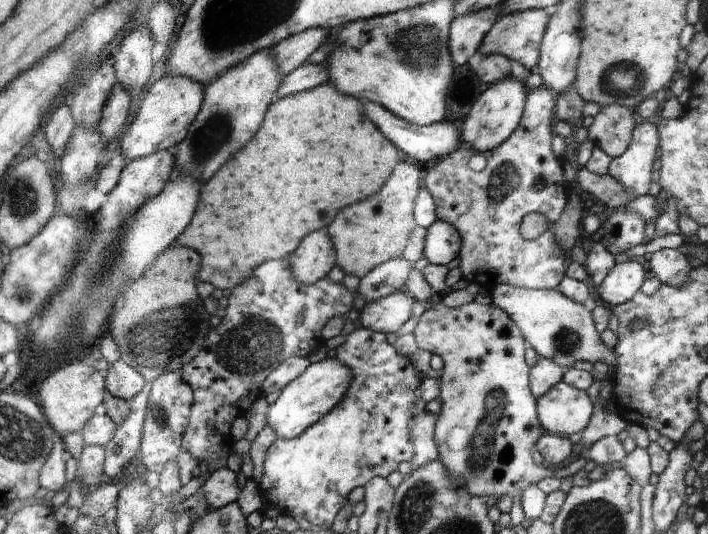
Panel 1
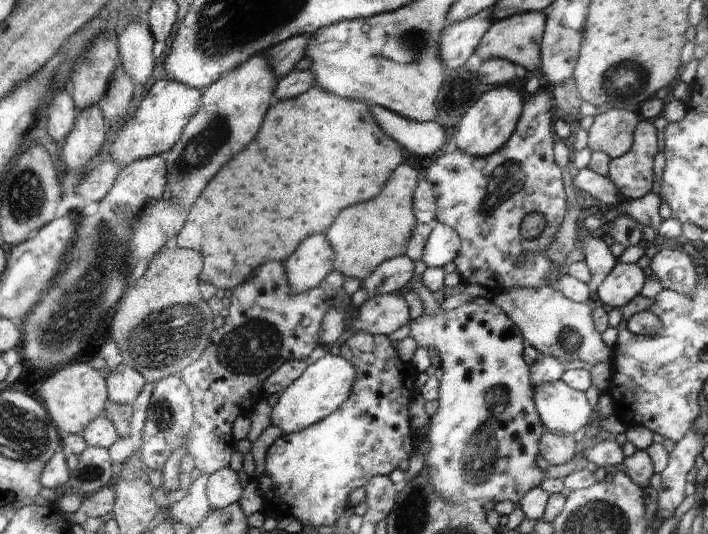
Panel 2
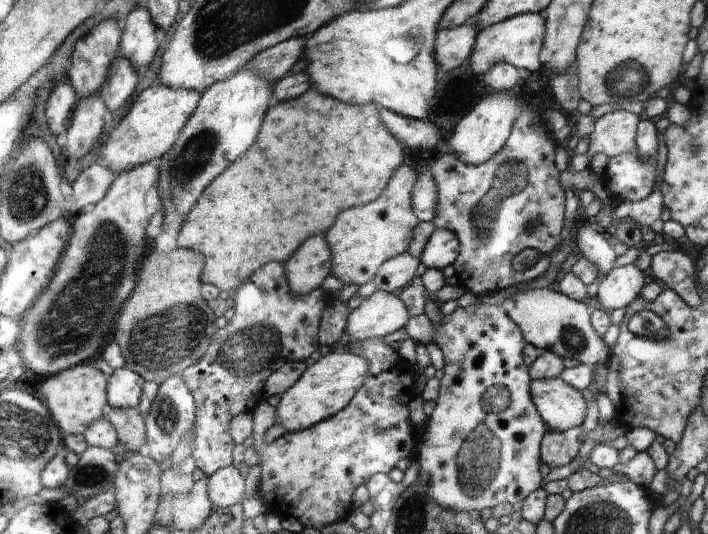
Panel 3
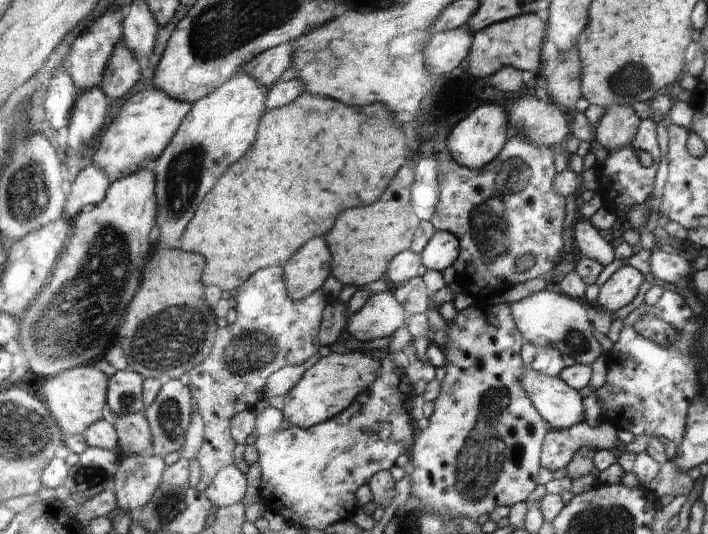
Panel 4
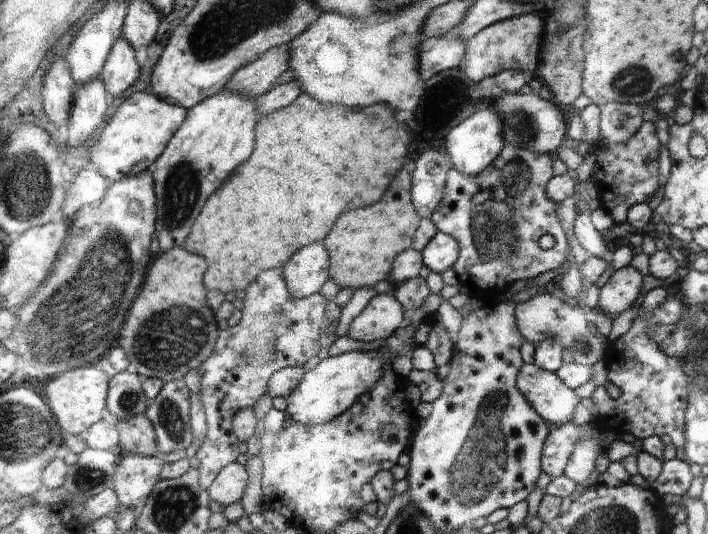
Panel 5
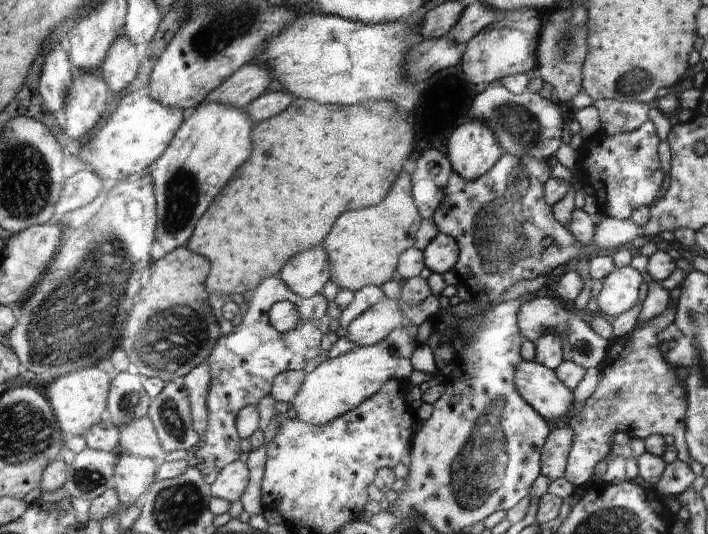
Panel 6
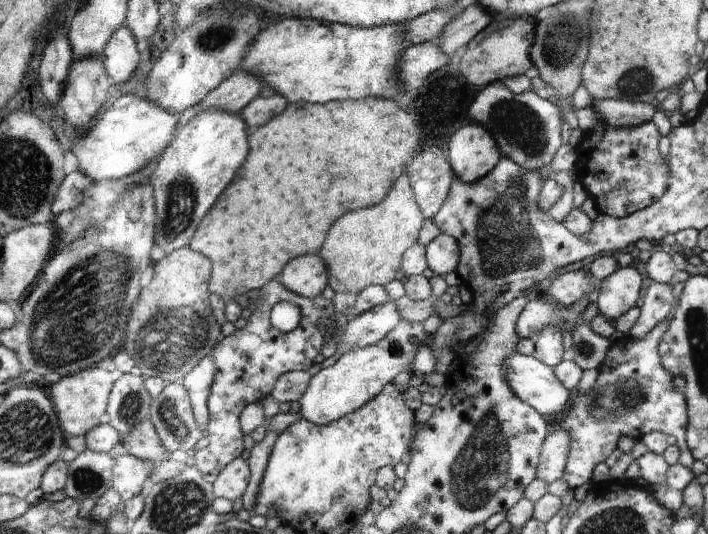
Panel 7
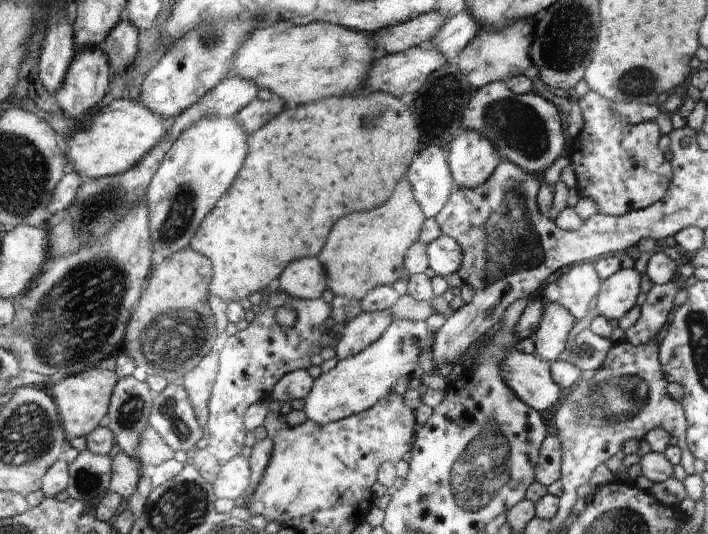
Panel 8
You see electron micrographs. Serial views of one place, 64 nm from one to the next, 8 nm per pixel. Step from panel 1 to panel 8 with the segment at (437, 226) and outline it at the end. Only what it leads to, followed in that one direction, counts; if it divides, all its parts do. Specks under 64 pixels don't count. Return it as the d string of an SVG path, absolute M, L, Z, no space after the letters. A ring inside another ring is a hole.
M440 235L427 244L429 267L436 275L450 276L460 270L464 253L461 245L451 236Z

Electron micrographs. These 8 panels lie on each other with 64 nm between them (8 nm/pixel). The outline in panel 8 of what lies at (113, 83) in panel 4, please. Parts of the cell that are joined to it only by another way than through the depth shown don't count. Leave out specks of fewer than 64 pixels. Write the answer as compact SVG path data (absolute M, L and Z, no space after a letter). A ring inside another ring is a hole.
M125 17L110 32L109 38L101 48L110 56L110 68L114 74L123 72L132 66L138 56L138 30Z

